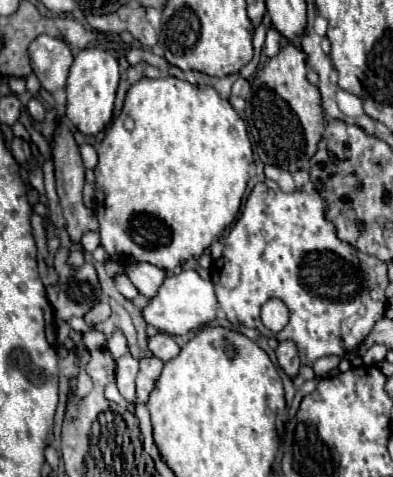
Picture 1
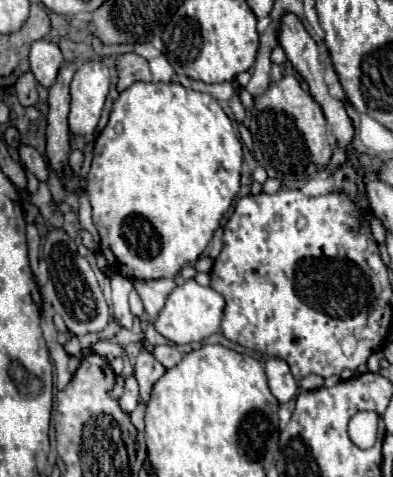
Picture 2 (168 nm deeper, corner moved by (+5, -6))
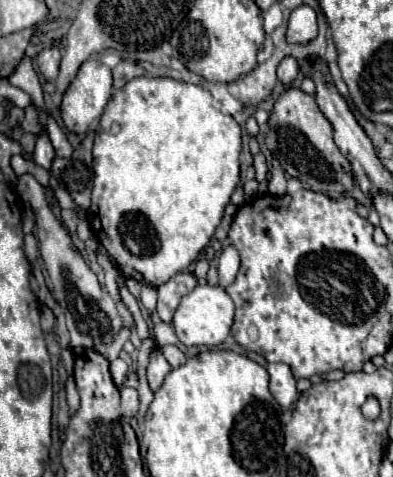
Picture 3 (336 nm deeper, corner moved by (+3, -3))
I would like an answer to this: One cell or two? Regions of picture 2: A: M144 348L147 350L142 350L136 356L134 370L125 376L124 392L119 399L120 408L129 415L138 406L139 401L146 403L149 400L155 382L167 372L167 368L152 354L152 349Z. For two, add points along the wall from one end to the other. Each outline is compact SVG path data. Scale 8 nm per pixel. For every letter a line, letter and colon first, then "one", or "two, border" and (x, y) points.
A: two, border (131, 372), (138, 385), (139, 400)

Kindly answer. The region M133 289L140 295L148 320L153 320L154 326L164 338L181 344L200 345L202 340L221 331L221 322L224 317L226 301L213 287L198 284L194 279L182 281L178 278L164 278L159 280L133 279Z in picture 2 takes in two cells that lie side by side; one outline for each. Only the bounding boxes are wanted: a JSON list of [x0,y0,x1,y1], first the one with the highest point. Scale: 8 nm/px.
[[133,278,178,320],[153,279,226,347]]

